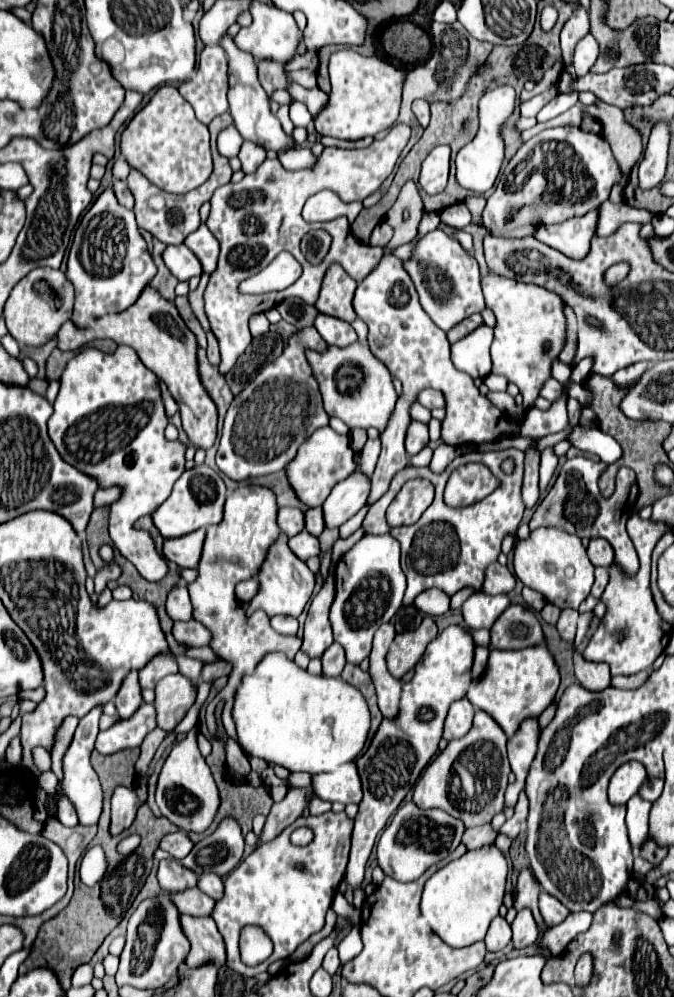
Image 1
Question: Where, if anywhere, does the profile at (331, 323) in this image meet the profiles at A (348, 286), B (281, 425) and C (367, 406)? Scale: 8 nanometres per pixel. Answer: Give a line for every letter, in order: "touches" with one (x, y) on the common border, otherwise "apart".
A: touches (335, 317)
B: touches (320, 335)
C: touches (343, 346)

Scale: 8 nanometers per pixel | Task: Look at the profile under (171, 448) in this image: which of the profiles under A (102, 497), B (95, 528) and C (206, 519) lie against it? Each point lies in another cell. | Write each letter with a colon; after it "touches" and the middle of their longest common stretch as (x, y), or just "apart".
A: touches (110, 487)
B: touches (107, 525)
C: touches (170, 493)

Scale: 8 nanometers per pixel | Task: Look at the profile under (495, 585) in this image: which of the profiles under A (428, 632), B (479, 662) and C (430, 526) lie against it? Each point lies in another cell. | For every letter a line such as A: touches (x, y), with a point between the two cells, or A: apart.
A: apart
B: apart
C: touches (484, 572)

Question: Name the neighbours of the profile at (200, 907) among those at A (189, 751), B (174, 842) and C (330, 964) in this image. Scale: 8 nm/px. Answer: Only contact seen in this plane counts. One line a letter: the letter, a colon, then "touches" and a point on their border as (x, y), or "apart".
A: apart
B: apart
C: apart

